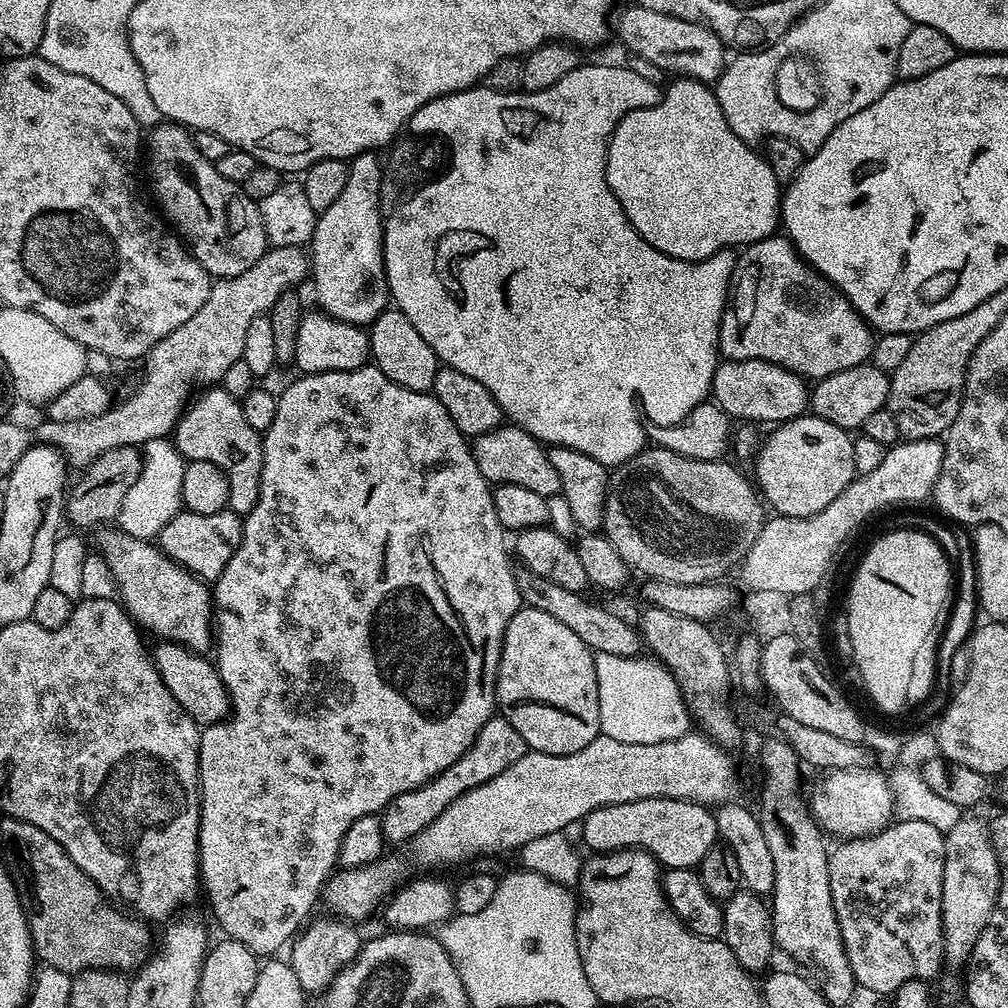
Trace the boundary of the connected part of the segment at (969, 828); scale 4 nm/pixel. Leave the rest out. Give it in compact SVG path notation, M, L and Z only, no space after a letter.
M965 815L944 837L944 873L942 874L942 930L944 958L949 965L967 965L982 930L990 922L1000 893L1000 863L992 845L987 823Z

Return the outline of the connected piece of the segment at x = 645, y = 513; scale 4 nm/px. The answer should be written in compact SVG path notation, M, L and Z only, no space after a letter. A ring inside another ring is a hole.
M648 446L609 475L602 532L629 569L637 568L641 577L653 580L707 584L719 581L731 568L733 571L739 565L764 528L765 505L753 481L749 477L748 481L728 463L724 460L691 460L659 446Z

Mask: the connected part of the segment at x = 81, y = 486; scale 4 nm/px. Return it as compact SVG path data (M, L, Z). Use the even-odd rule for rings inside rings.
M136 446L106 450L87 468L79 473L80 481L73 483L70 488L70 499L66 504L66 520L76 528L90 528L92 526L108 526L119 517L122 502L126 498L130 486L138 482L142 474L144 458L141 449Z

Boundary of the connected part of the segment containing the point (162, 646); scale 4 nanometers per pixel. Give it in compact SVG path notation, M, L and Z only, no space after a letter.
M160 642L157 645L156 649L154 647L151 649L150 655L156 663L162 682L166 682L166 690L170 690L174 702L178 702L178 706L182 706L182 710L186 710L186 714L198 726L227 720L230 711L228 691L215 663L207 655L197 654L180 644Z

